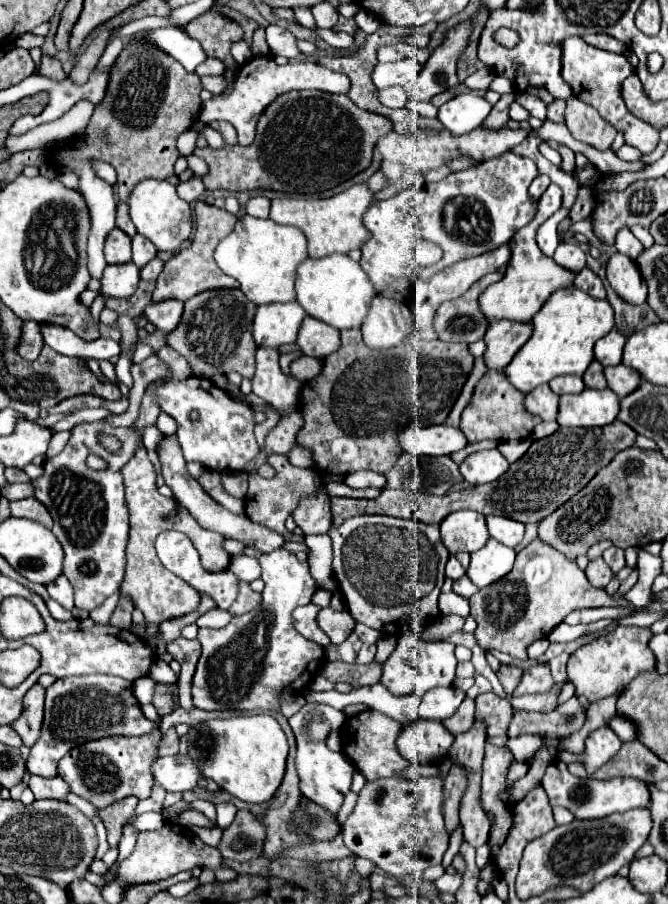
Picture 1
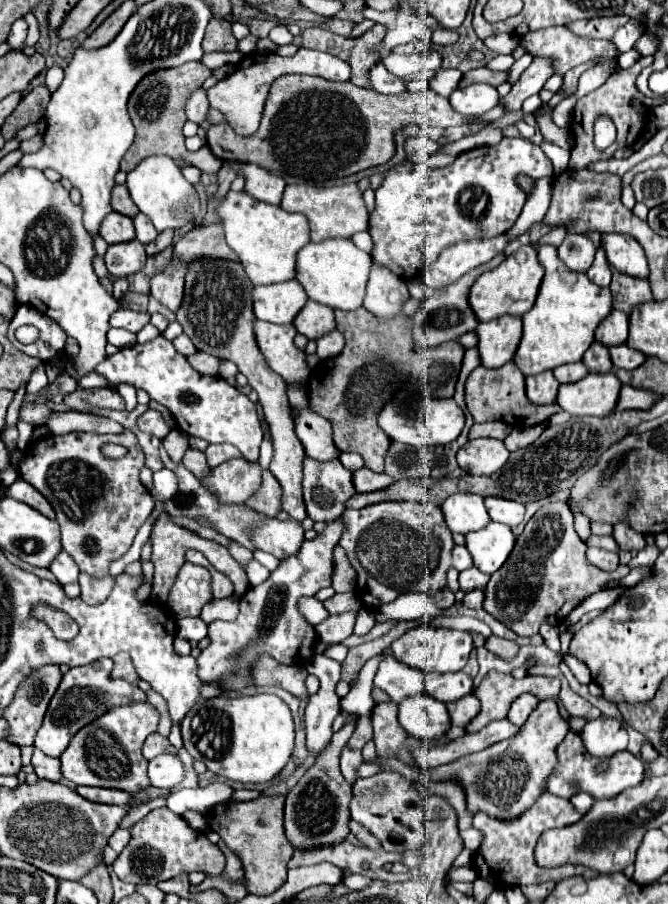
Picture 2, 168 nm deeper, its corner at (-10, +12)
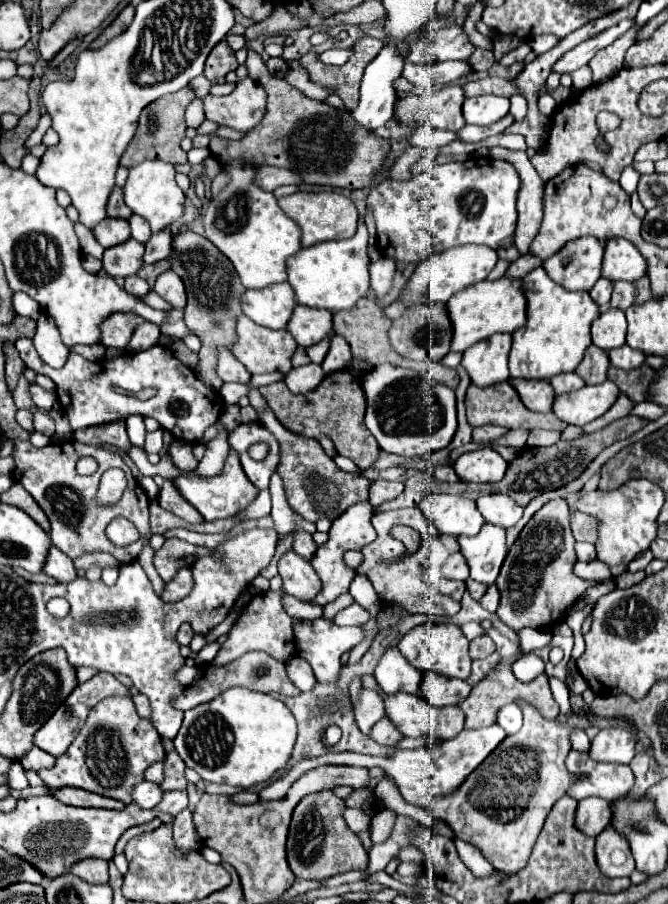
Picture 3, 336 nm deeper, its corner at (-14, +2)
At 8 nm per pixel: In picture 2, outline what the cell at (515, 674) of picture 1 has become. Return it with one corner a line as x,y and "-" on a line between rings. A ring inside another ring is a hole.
490,636
484,646
490,652
494,652
494,654
506,658
506,660
512,660
518,654
518,650
520,650
520,646
516,642
510,642
510,640
504,640
504,638
498,638
498,636

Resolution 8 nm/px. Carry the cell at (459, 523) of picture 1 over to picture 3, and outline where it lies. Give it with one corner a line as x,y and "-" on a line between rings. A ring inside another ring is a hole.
428,494
422,500
420,510
440,534
474,536
478,534
478,528
482,528
484,524
482,514
476,508
476,502
464,496

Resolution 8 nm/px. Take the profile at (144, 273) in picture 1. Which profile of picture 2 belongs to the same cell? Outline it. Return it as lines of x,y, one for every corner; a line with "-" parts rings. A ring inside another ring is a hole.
164,230
164,232
158,234
158,238
152,244
146,246
146,254
148,256
156,256
162,250
166,250
168,246
172,246
172,242
174,242
174,230

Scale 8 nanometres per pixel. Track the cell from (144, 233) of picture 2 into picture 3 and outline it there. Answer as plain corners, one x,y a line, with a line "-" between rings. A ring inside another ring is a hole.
132,214
132,216
128,218
128,222
130,222
130,232
132,232
132,238
144,244
144,242
150,238
150,234
152,234
152,232
150,232
150,226
146,224
146,220
144,220
142,216

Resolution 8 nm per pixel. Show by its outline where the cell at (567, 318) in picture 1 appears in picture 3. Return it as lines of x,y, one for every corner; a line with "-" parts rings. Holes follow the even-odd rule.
536,268
522,278
526,296
526,324
512,334
510,376
526,380
550,380
560,372
574,372
582,362
590,340
590,324
598,318
600,308
588,292
568,292
554,284
544,268

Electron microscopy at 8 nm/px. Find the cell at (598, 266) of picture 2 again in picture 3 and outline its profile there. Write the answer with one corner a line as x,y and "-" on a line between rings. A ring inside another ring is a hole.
600,278
600,280
594,284
594,288
590,290
590,296
592,296
592,300
600,306
600,310
610,308
610,306
608,306
610,294
612,294
612,282
606,280
606,278

